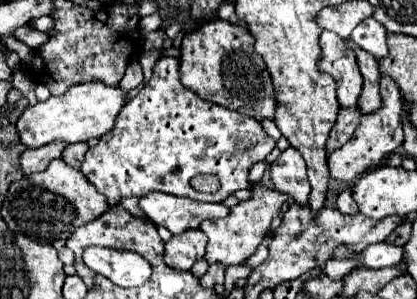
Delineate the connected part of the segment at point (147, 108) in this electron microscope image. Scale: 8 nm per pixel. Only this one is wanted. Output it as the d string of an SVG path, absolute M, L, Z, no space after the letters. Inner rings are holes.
M162 56L152 68L150 82L118 114L112 132L88 148L80 170L108 198L110 206L118 204L122 196L144 196L150 190L222 202L234 190L250 188L248 168L272 152L270 140L258 120L210 104L182 86L178 58ZM198 174L218 176L220 190L214 194L196 192L190 180Z

